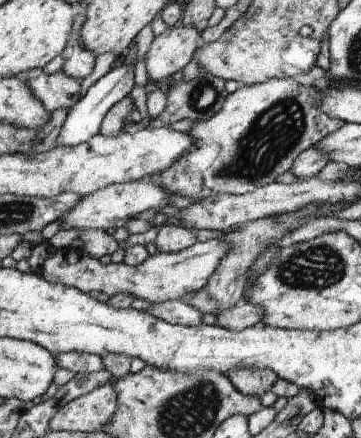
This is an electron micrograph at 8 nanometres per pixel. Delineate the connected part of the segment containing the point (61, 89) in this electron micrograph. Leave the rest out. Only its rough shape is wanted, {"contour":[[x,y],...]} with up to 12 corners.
{"contour":[[41,68],[22,76],[51,115],[82,98],[80,77]]}

